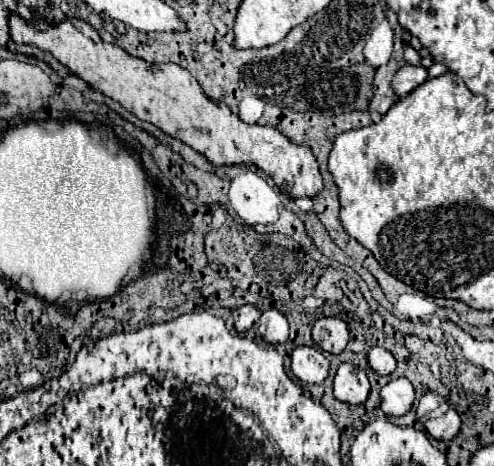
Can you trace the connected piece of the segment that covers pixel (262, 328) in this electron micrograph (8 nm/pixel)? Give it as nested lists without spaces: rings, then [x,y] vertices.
[[[275,308],[265,310],[261,314],[261,318],[253,324],[253,330],[255,330],[257,338],[261,338],[269,344],[283,344],[287,340],[287,334],[289,334],[287,318]]]

